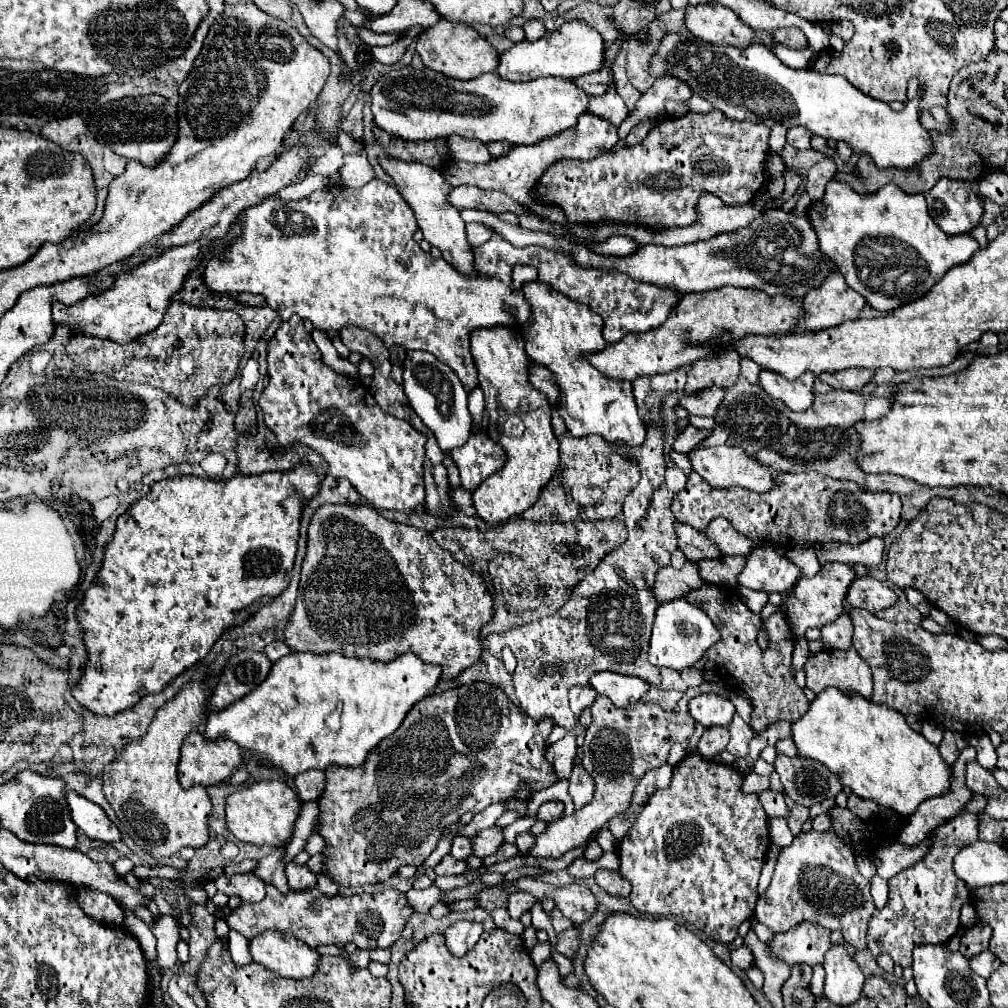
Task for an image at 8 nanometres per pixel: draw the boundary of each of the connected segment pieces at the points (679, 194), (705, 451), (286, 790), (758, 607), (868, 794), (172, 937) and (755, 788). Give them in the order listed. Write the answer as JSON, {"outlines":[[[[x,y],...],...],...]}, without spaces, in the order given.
{"outlines":[[[[686,113],[682,117],[666,115],[660,119],[644,137],[642,143],[614,153],[602,153],[600,157],[588,161],[558,161],[552,165],[538,181],[540,198],[554,203],[564,211],[566,221],[578,225],[592,225],[600,221],[620,221],[630,225],[644,225],[652,229],[672,229],[686,227],[696,221],[696,201],[700,193],[708,191],[720,197],[728,205],[744,205],[754,199],[754,195],[766,187],[768,175],[764,173],[764,163],[768,157],[768,135],[766,125],[748,125],[746,121],[728,121],[728,117],[710,113]]],[[[698,447],[694,451],[688,453],[688,459],[692,463],[692,471],[698,473],[702,479],[706,479],[712,487],[716,489],[728,489],[728,487],[744,487],[750,491],[758,491],[764,493],[768,489],[772,489],[774,481],[772,481],[772,469],[760,465],[758,461],[754,461],[754,457],[748,457],[742,449],[736,447]]],[[[258,781],[226,799],[226,829],[242,843],[252,845],[286,845],[292,837],[294,821],[300,813],[296,793],[284,781]]],[[[740,589],[740,597],[742,601],[754,611],[760,613],[764,609],[764,605],[768,603],[768,595],[764,591],[750,591],[750,589]]],[[[828,687],[816,695],[808,713],[792,723],[792,741],[798,749],[798,757],[814,759],[834,773],[842,785],[850,787],[862,799],[870,799],[880,807],[890,807],[908,817],[916,807],[936,795],[944,795],[950,789],[952,769],[942,761],[938,747],[928,743],[920,733],[908,727],[906,719],[888,705],[872,703],[856,693],[842,693],[836,687]]],[[[138,907],[135,914],[150,927],[156,937],[157,957],[154,965],[160,971],[174,967],[178,961],[177,945],[180,939],[180,923],[169,914],[161,915],[160,919],[154,923],[151,912],[144,907]]],[[[750,773],[748,777],[744,777],[744,783],[742,783],[744,793],[758,793],[764,789],[768,789],[768,777],[762,777],[756,773]]]]}

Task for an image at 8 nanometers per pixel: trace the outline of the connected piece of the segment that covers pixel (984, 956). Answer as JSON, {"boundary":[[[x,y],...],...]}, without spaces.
{"boundary":[[[984,951],[978,957],[970,957],[968,963],[970,963],[970,969],[980,977],[990,977],[992,971],[1002,965],[1002,961],[996,955],[992,955],[990,951]]]}

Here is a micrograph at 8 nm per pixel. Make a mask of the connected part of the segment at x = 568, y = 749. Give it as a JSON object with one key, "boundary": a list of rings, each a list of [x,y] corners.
{"boundary":[[[576,733],[566,735],[556,743],[556,763],[554,769],[558,773],[558,779],[566,779],[572,773],[572,767],[576,763]]]}

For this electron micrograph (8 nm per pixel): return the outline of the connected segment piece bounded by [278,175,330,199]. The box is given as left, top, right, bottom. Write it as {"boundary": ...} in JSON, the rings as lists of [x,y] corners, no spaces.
{"boundary":[[[306,175],[304,181],[292,183],[284,189],[280,189],[278,195],[284,197],[284,199],[302,199],[302,197],[308,197],[314,191],[320,191],[320,189],[326,189],[326,187],[330,187],[328,177],[324,177],[324,175]]]}

